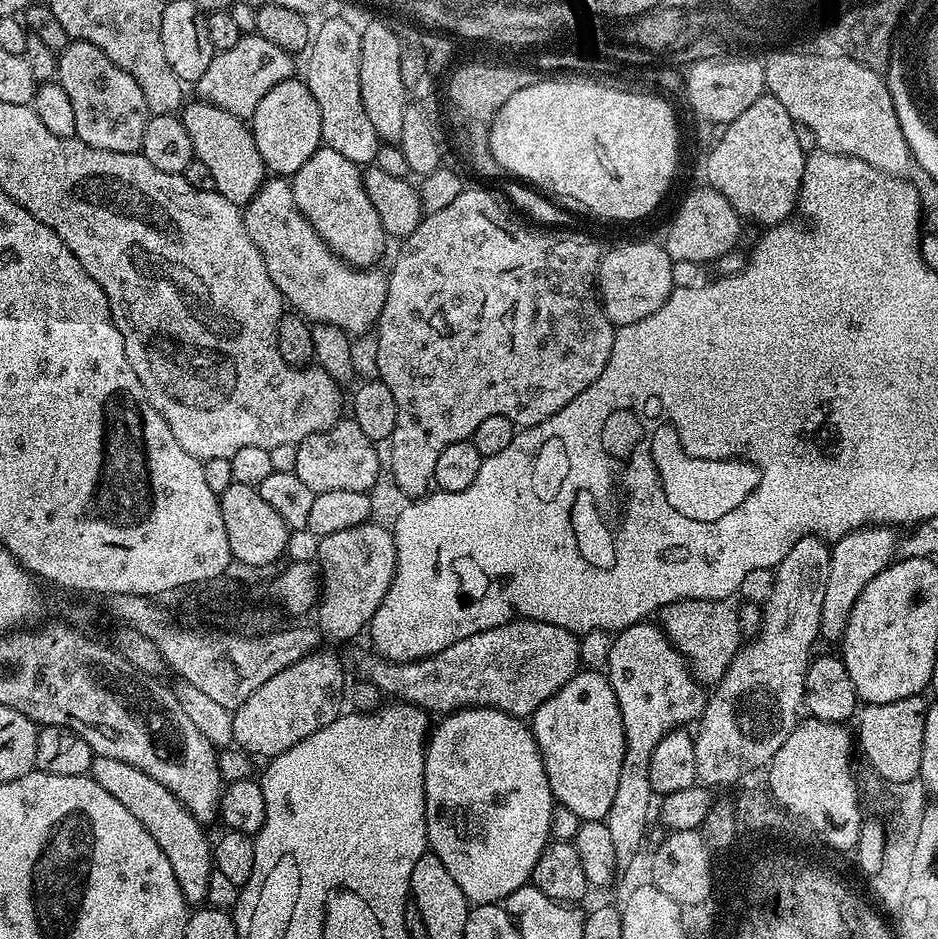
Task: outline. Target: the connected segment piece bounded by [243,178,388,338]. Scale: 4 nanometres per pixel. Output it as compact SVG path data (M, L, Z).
M265 179L258 194L254 194L254 198L243 209L243 214L246 230L254 246L258 246L262 262L266 262L270 282L278 286L283 303L288 303L287 307L291 311L299 312L309 322L336 326L352 338L371 333L375 329L382 314L382 306L386 302L387 275L383 271L380 273L379 267L354 268L350 264L345 264L339 256L335 256L328 249L328 244L322 242L322 238L318 238L314 226L310 226L310 222L306 222L306 218L298 210L294 202L292 185L287 179Z

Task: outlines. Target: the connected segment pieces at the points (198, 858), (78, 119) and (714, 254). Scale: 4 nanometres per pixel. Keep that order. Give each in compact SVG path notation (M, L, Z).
M93 755L92 770L90 773L92 780L106 790L106 794L114 794L142 826L162 846L162 854L166 854L166 859L174 869L174 878L178 878L178 886L184 895L184 901L189 906L200 906L207 901L210 890L210 874L214 871L214 861L212 858L213 841L208 841L205 825L200 824L186 806L162 782L154 782L150 774L142 774L138 766L130 766L130 762L118 762L118 758L106 758L105 756Z
M72 40L59 57L58 82L70 94L70 106L74 106L76 139L94 150L114 150L118 154L140 152L142 134L146 134L150 119L142 86L126 70L114 66L98 46L85 40Z
M707 186L696 188L680 204L680 209L672 216L668 224L668 233L662 239L673 262L680 260L684 264L708 264L719 256L724 256L740 240L742 217L718 194L718 190Z

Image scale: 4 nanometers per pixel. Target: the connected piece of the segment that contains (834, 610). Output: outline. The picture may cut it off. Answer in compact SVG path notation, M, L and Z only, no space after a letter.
M888 526L859 528L831 545L832 557L828 563L826 594L822 598L822 614L820 615L820 636L823 639L843 641L850 610L854 606L858 594L862 594L864 587L880 571L893 563L898 536L897 533L892 532L895 531Z

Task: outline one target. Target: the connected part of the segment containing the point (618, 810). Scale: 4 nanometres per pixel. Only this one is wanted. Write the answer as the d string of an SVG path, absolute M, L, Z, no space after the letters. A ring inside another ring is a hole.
M641 622L623 628L611 637L606 675L618 698L624 727L624 757L618 774L618 791L610 806L606 823L614 842L617 865L624 866L636 856L648 832L648 815L654 812L654 793L650 786L650 754L668 732L699 721L704 713L706 692L688 671L688 661L680 655L655 623Z

